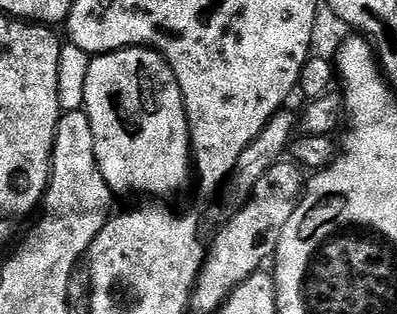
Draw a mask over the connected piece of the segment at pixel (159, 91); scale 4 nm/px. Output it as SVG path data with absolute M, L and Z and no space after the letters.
M138 47L120 49L114 53L102 53L89 62L87 91L83 111L89 116L91 135L95 139L95 159L103 179L107 179L114 194L138 193L141 199L173 197L195 173L193 147L189 143L189 120L179 83L155 49Z

